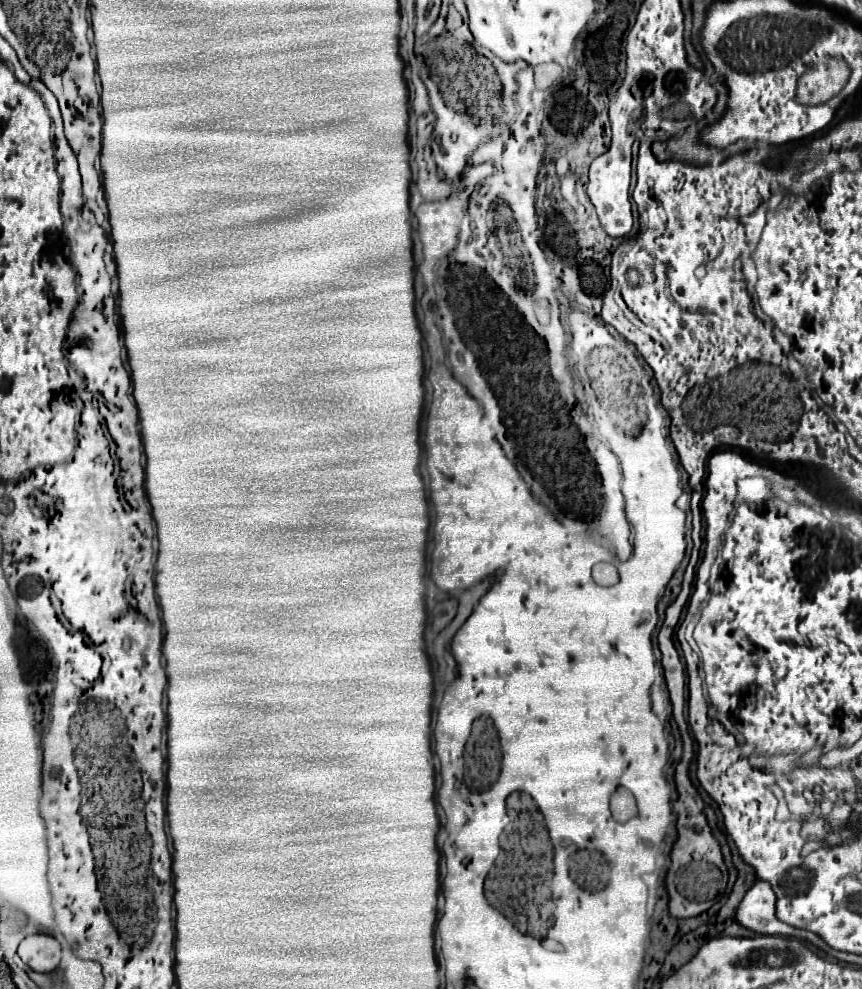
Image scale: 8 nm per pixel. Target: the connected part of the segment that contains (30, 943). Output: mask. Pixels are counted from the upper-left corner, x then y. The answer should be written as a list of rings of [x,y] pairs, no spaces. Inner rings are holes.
[[[33,934],[33,936],[27,936],[19,944],[19,952],[17,954],[35,972],[51,972],[59,964],[61,946],[49,934]]]

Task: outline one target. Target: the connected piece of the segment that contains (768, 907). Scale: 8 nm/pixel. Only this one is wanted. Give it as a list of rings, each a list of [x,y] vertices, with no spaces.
[[[755,882],[751,886],[751,890],[745,894],[745,898],[739,902],[737,912],[735,912],[735,920],[743,928],[747,928],[755,934],[767,934],[767,936],[779,934],[779,936],[801,938],[825,954],[833,952],[833,948],[829,948],[819,936],[813,936],[811,932],[805,932],[805,930],[797,930],[789,924],[781,924],[777,920],[773,908],[775,908],[775,896],[773,896],[773,890],[769,888],[769,884]]]

